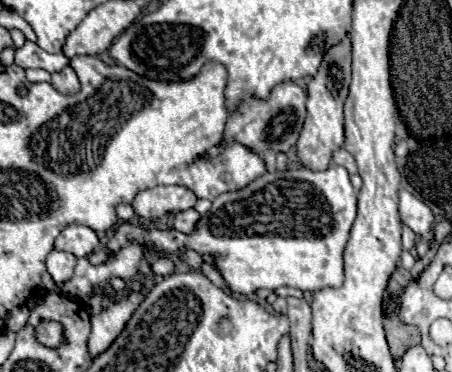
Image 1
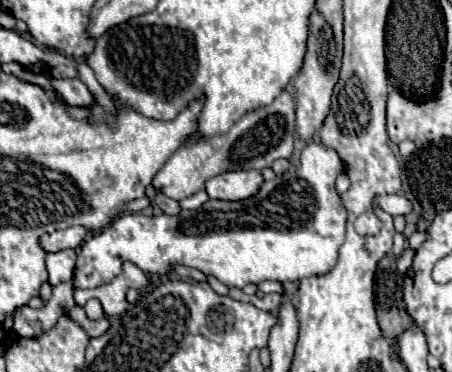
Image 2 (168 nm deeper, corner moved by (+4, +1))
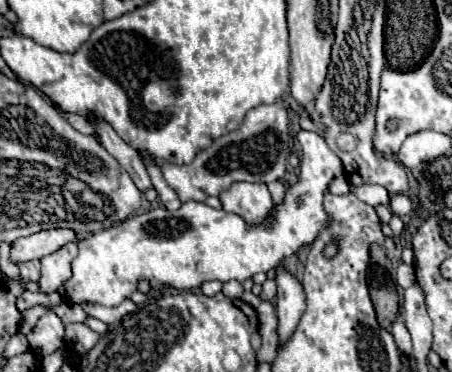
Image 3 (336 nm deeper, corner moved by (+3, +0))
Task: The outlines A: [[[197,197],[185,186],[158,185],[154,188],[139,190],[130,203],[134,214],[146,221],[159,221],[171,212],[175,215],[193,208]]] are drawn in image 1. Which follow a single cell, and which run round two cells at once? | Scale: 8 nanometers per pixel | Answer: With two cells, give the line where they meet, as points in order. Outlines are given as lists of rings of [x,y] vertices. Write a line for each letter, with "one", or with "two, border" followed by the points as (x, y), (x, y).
A: one

